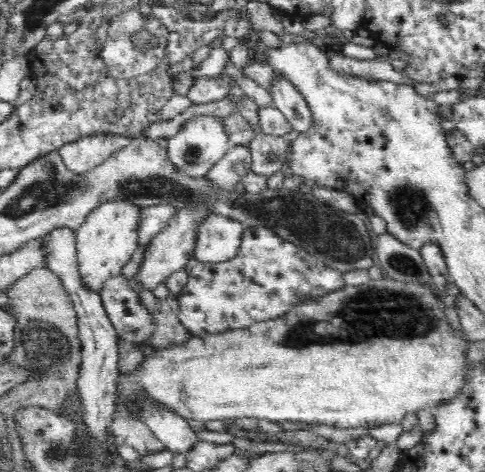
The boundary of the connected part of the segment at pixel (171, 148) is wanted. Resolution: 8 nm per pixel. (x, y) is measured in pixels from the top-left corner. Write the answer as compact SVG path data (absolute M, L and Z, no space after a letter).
M197 116L182 126L176 136L168 139L168 160L178 173L192 178L204 178L208 171L230 150L228 135L217 117Z

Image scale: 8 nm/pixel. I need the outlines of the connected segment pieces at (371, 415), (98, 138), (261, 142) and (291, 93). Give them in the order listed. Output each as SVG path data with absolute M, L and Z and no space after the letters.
M385 277L381 280L370 280L362 286L342 286L338 290L326 292L324 296L306 298L294 304L286 314L254 322L249 328L240 328L222 333L211 333L205 336L191 336L180 345L172 345L164 349L156 349L152 356L146 356L136 371L131 371L117 379L117 410L125 410L127 414L140 419L140 410L144 404L160 404L177 416L186 420L196 420L203 423L224 421L234 418L266 419L272 422L302 421L308 424L317 422L338 428L376 428L382 424L400 423L407 414L417 414L420 410L442 405L459 394L459 389L465 384L468 368L465 351L469 342L463 336L456 336L451 328L444 310L438 307L438 297L432 289L423 284L404 283Z
M96 132L63 145L58 151L70 170L84 174L110 158L113 152L128 147L131 142L132 138L128 136Z
M258 132L248 146L251 152L251 171L269 177L282 168L289 143L283 137Z
M278 74L269 94L272 100L270 106L281 110L296 132L303 133L312 128L312 111L306 99L290 81Z

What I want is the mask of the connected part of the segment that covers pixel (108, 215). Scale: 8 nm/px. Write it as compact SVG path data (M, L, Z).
M126 201L105 202L87 214L85 223L75 231L78 273L80 273L82 283L90 291L100 294L108 279L123 274L125 264L128 264L140 245L138 212L140 212L140 207Z

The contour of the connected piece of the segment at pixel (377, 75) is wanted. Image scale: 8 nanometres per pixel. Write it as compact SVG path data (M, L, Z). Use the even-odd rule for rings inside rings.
M335 53L329 59L331 67L336 72L359 76L360 78L372 78L374 80L391 80L398 84L414 85L416 82L408 79L404 71L398 72L394 69L391 61L358 60L357 58L348 58L342 53Z

